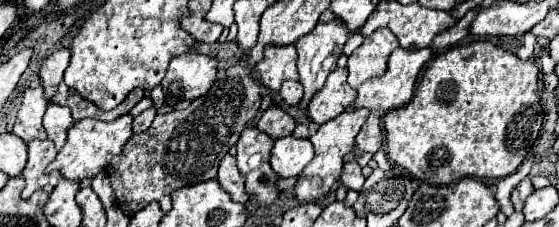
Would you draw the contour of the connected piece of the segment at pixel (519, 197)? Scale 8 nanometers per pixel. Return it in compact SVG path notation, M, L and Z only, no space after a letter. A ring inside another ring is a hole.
M524 178L524 180L514 188L514 192L512 192L512 204L514 204L514 208L516 208L516 210L522 210L524 200L526 200L532 192L534 192L534 188L532 188L530 178Z

